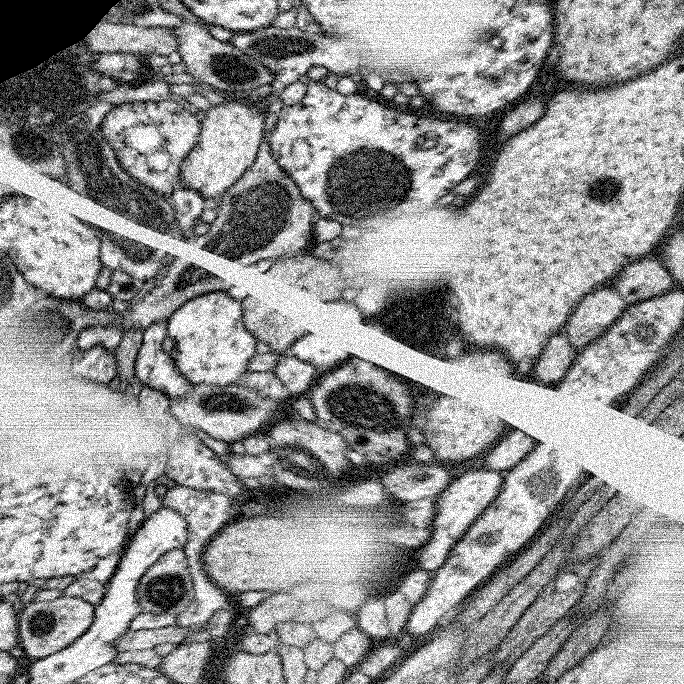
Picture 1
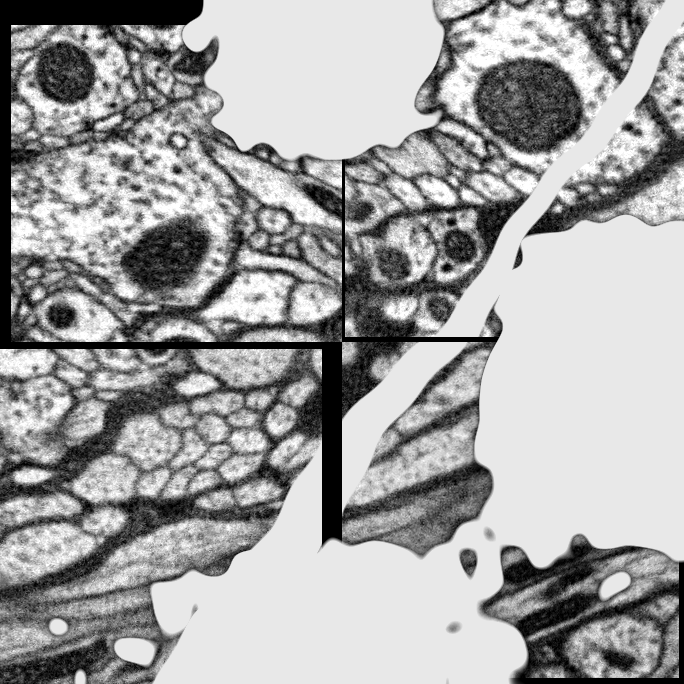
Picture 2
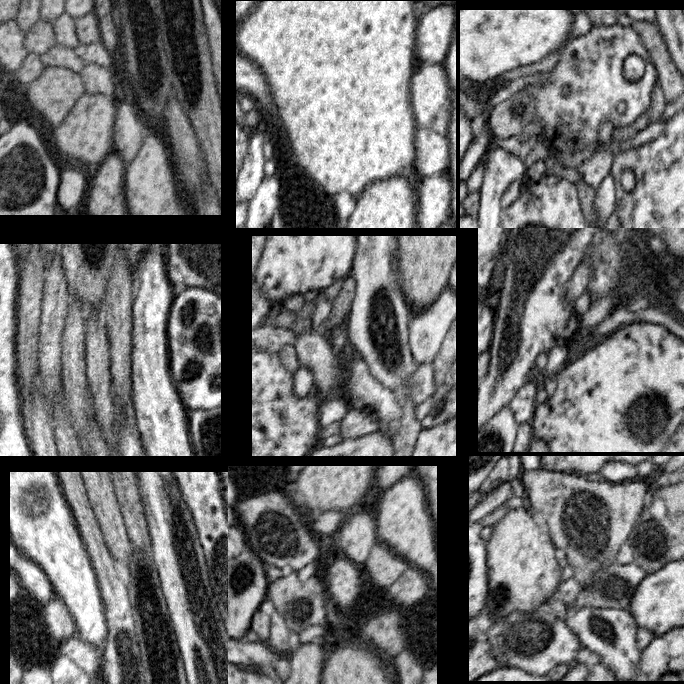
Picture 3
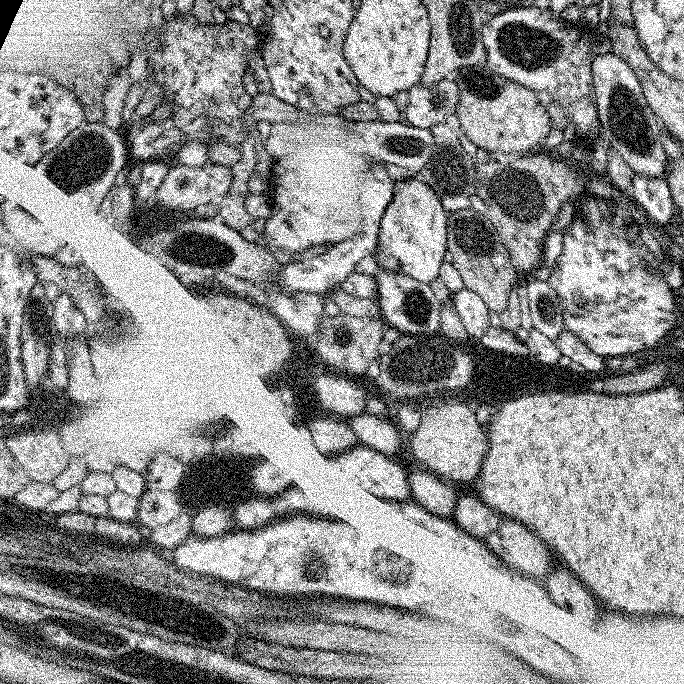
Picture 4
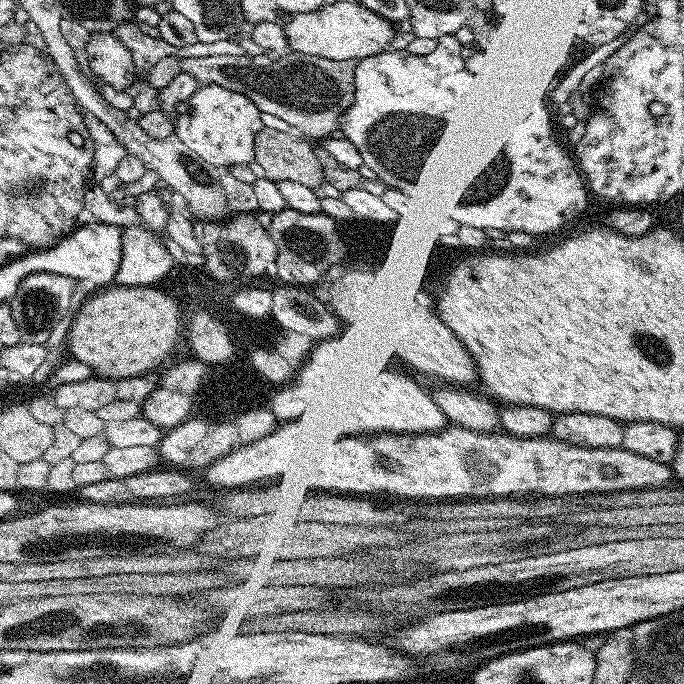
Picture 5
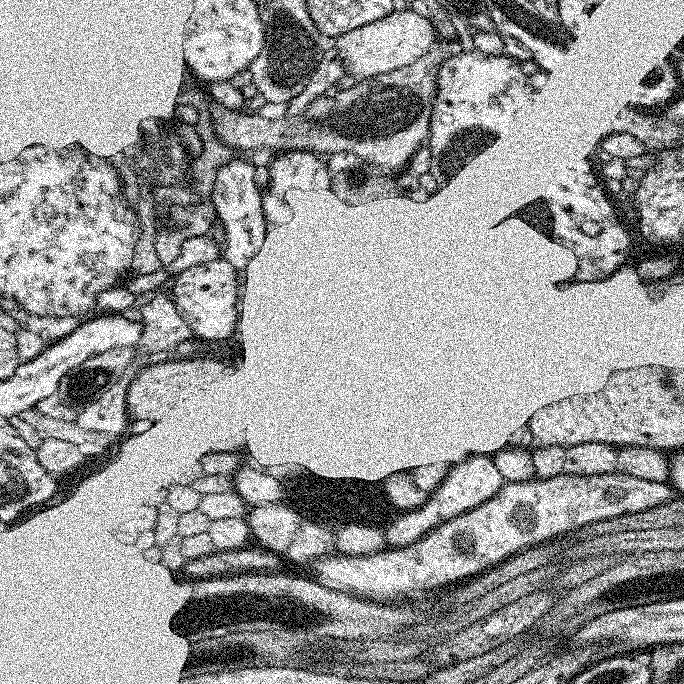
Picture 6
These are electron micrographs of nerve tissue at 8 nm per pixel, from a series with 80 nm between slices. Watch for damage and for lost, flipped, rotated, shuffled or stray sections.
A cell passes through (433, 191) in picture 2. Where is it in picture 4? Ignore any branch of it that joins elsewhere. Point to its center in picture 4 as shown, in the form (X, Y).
(473, 310)

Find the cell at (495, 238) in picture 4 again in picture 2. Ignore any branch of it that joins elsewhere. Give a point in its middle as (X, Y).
(405, 150)

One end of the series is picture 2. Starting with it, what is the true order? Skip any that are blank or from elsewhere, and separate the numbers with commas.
2, 5, 1, 6, 3, 4

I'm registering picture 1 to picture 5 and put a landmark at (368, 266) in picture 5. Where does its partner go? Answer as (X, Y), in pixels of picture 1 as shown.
(432, 350)

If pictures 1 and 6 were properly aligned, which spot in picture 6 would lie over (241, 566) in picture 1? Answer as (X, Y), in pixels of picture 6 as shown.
(152, 394)

